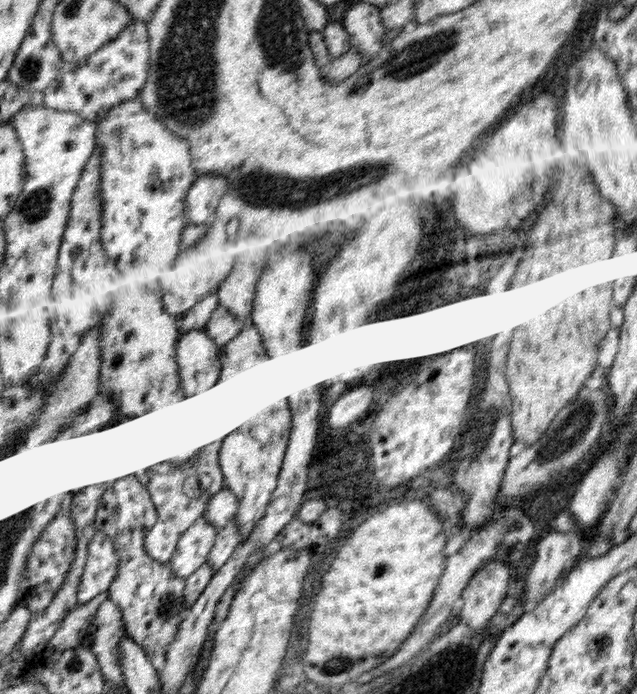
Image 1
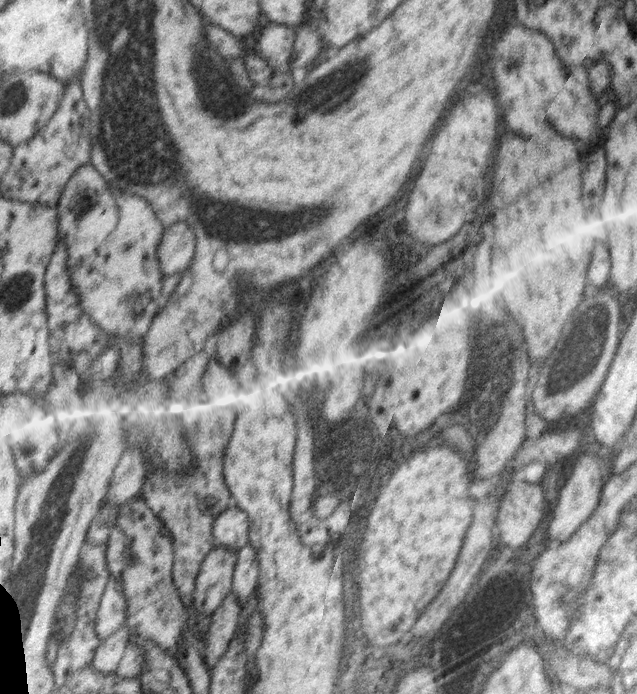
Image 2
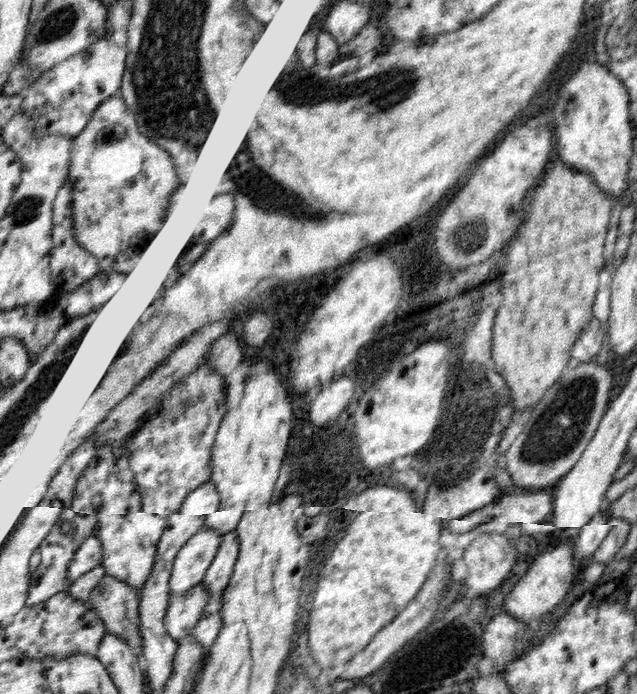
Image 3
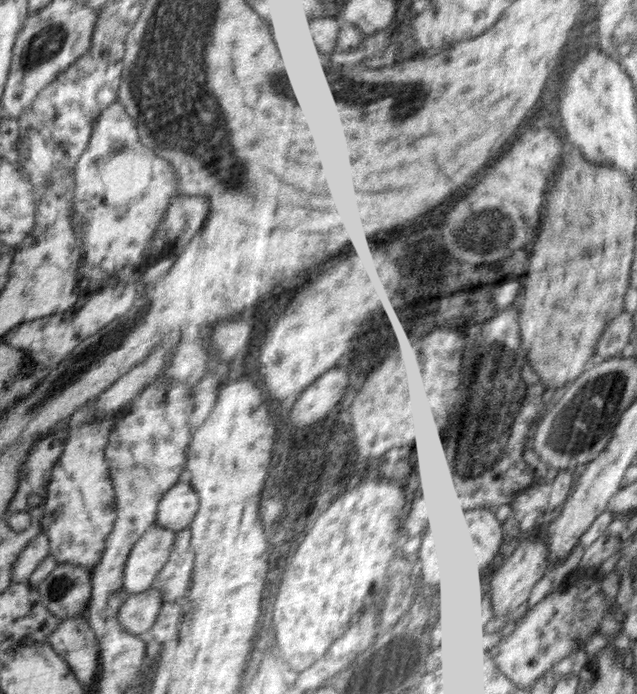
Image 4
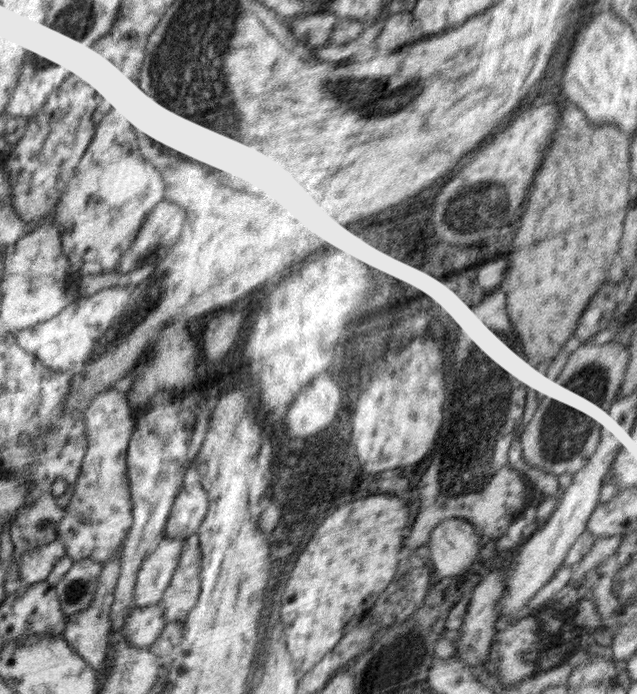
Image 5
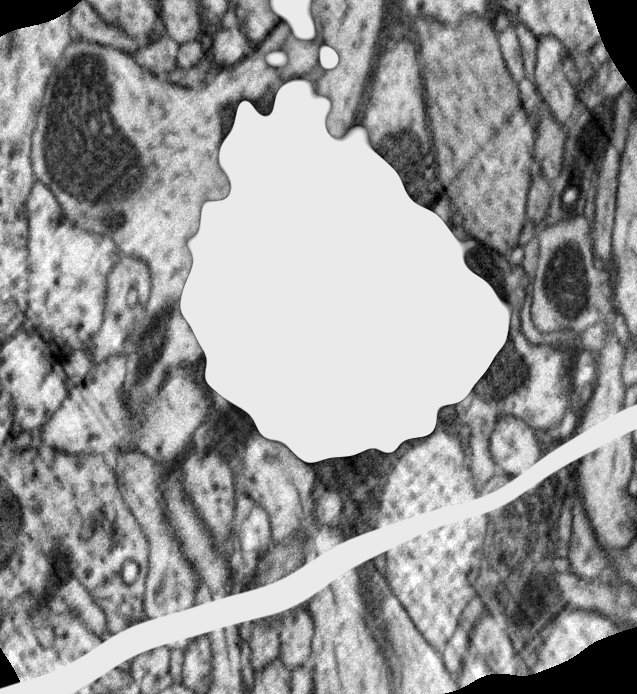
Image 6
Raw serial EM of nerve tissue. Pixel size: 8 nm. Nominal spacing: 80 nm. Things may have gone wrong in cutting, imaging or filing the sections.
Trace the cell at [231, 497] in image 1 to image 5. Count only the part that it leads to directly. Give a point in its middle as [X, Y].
[192, 507]

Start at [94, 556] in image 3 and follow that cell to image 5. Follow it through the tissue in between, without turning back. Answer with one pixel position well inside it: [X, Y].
[36, 565]

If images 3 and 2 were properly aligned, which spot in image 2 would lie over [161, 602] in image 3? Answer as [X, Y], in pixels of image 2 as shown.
[189, 637]

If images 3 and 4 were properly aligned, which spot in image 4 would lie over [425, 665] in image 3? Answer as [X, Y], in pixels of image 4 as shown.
[378, 676]

